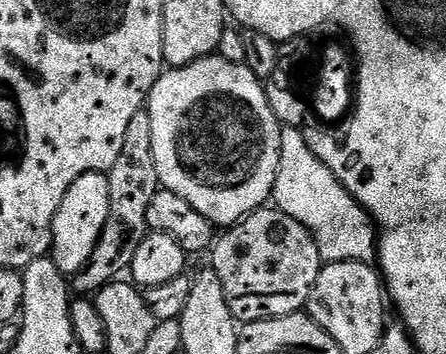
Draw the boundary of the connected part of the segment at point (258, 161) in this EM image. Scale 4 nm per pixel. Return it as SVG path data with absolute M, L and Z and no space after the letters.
M214 55L199 59L190 65L170 68L162 72L161 78L149 93L147 108L151 119L151 147L155 155L155 171L159 171L161 188L169 189L175 195L179 195L179 199L187 199L187 203L191 203L191 207L195 207L195 211L199 211L199 215L203 215L214 227L232 227L250 213L262 208L272 198L275 175L279 171L279 143L283 126L271 111L271 103L265 94L262 78L255 76L247 66L236 65Z

